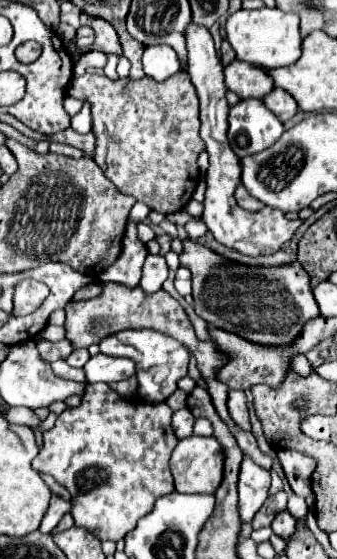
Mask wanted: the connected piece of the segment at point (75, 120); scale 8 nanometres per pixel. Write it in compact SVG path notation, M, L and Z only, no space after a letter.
M84 101L81 113L71 118L70 127L78 133L88 133L92 130L91 107L87 101Z

